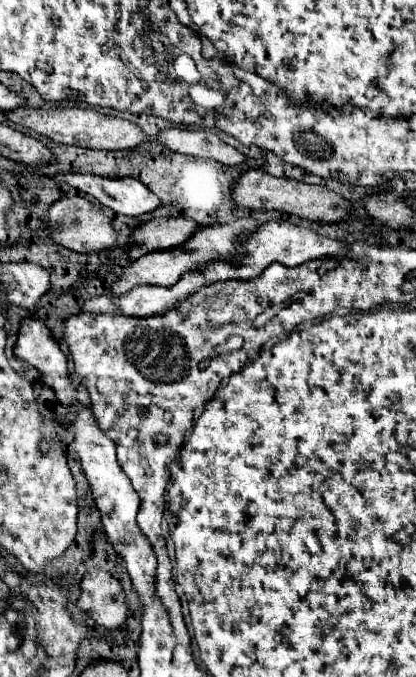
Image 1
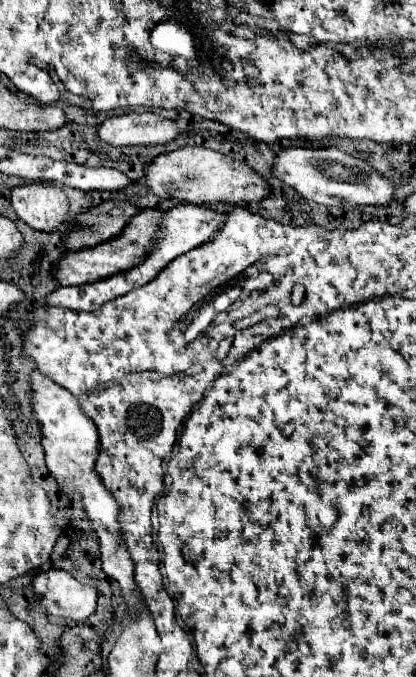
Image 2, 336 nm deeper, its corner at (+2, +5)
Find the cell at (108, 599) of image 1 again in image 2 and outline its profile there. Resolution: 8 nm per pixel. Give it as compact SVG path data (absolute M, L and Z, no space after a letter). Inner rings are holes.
M64 570L40 572L34 578L32 590L52 616L72 618L80 624L86 622L96 610L96 588L78 582Z

